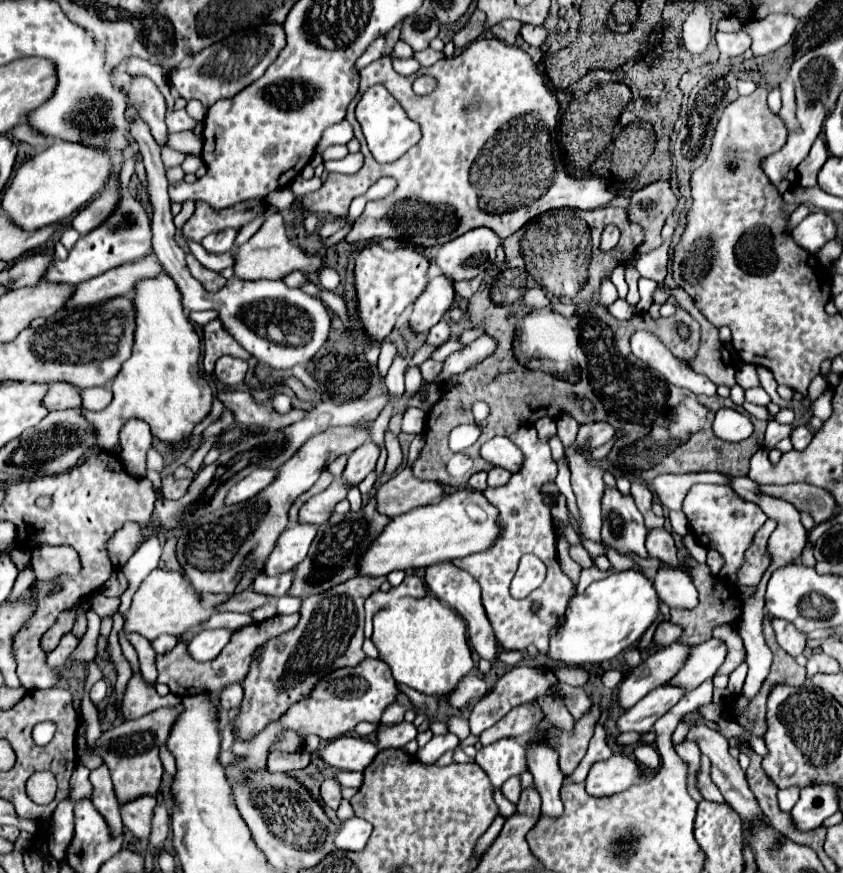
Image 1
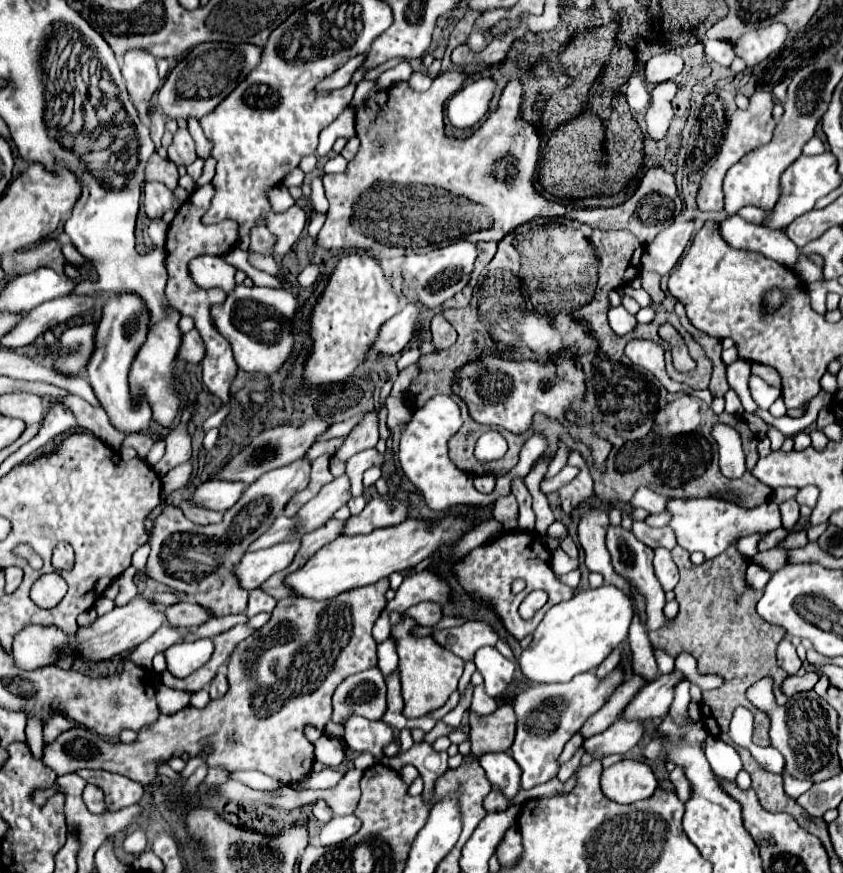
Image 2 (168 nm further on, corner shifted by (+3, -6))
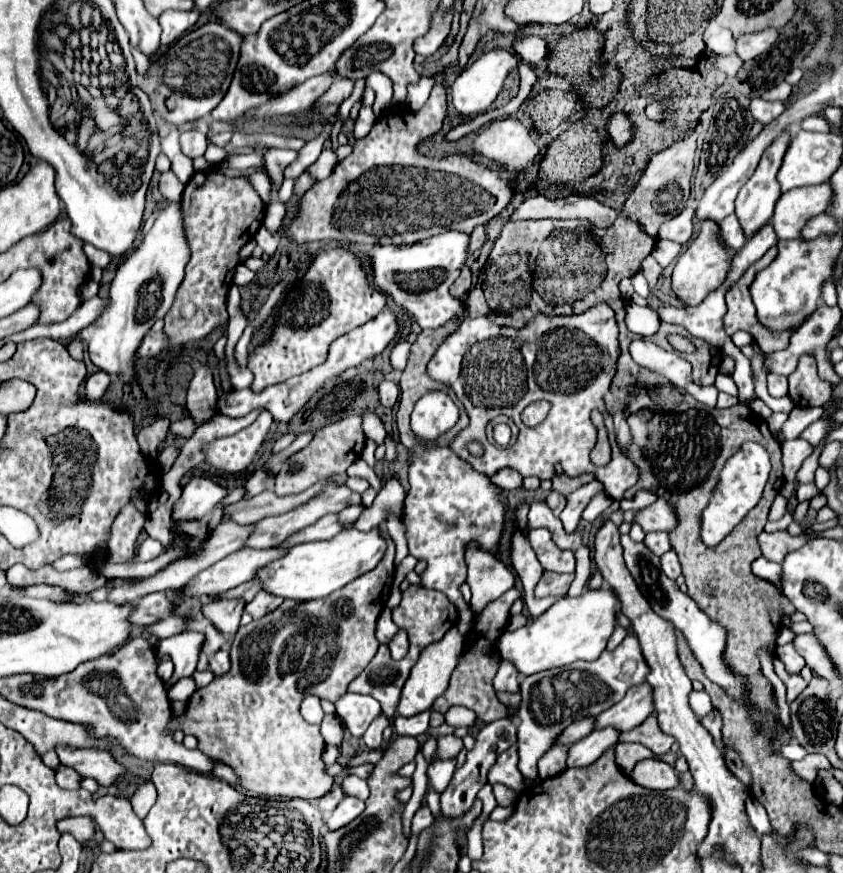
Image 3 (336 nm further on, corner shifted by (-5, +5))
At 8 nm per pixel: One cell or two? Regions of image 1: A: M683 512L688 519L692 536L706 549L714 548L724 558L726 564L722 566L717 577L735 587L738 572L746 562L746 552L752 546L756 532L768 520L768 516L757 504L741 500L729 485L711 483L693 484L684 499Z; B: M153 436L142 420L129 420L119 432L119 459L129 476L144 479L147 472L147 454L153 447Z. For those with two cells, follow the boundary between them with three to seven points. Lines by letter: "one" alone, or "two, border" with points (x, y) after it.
A: one
B: one

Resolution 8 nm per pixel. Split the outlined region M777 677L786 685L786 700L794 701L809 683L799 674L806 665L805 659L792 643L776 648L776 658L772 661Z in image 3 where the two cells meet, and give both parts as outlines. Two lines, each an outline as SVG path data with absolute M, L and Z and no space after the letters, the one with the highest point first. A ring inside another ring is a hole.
M793 642L778 646L776 648L776 659L780 659L790 674L799 674L806 665L805 659L797 651Z
M775 658L772 662L777 677L783 681L784 685L786 685L786 700L788 702L794 701L794 699L802 693L803 689L809 685L809 683L801 676L801 674L790 674L780 659Z

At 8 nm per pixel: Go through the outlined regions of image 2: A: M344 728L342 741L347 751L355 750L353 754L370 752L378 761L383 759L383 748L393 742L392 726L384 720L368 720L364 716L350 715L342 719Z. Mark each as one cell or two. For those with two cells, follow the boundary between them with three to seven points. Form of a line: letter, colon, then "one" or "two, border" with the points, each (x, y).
A: one

